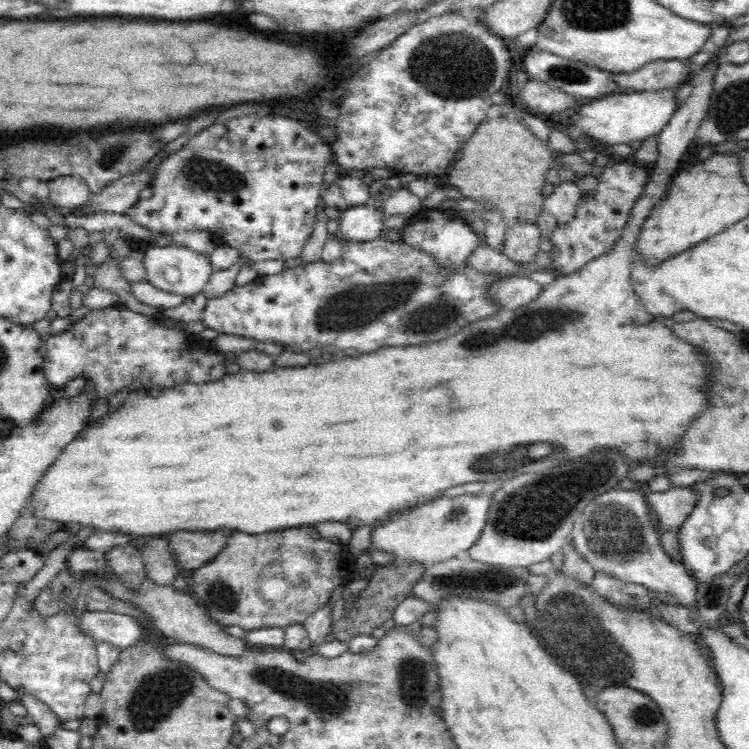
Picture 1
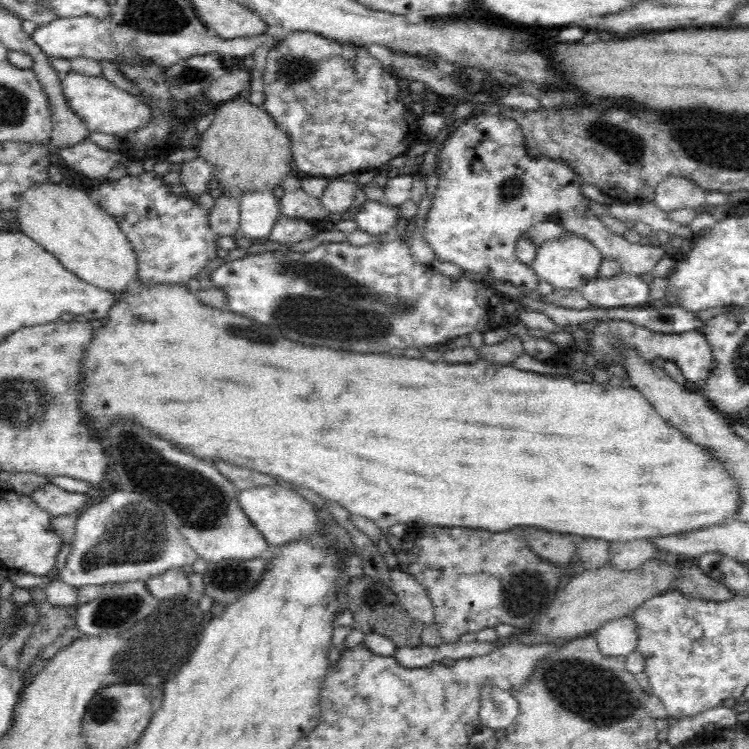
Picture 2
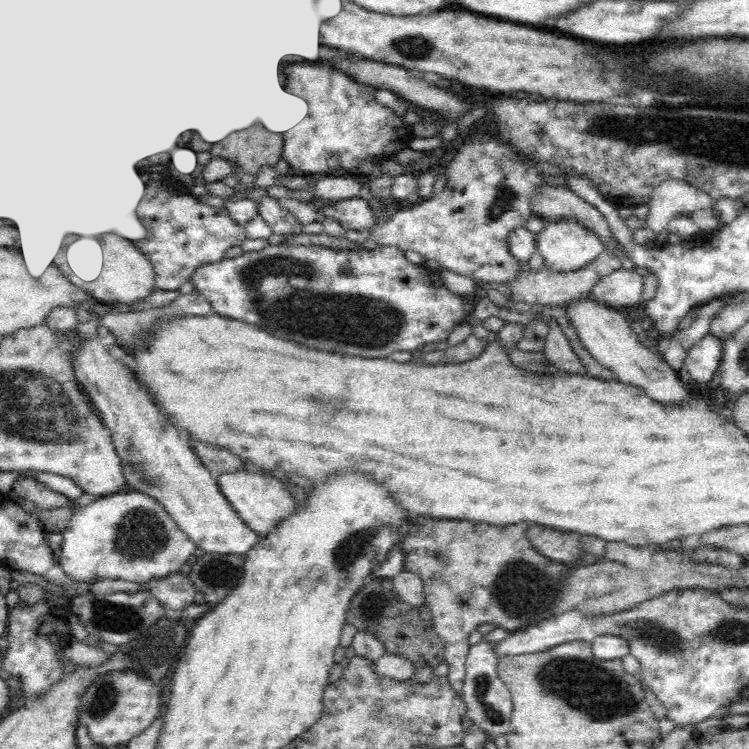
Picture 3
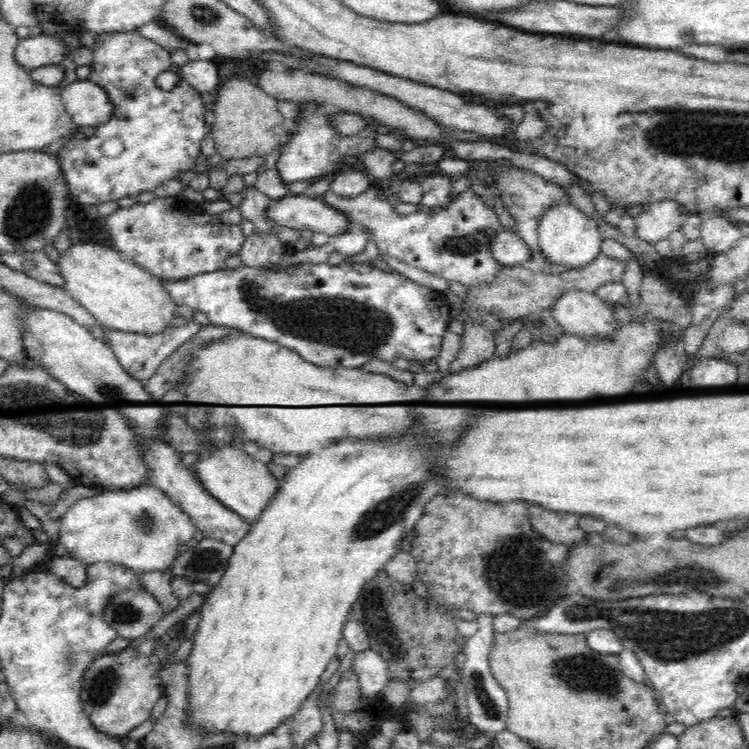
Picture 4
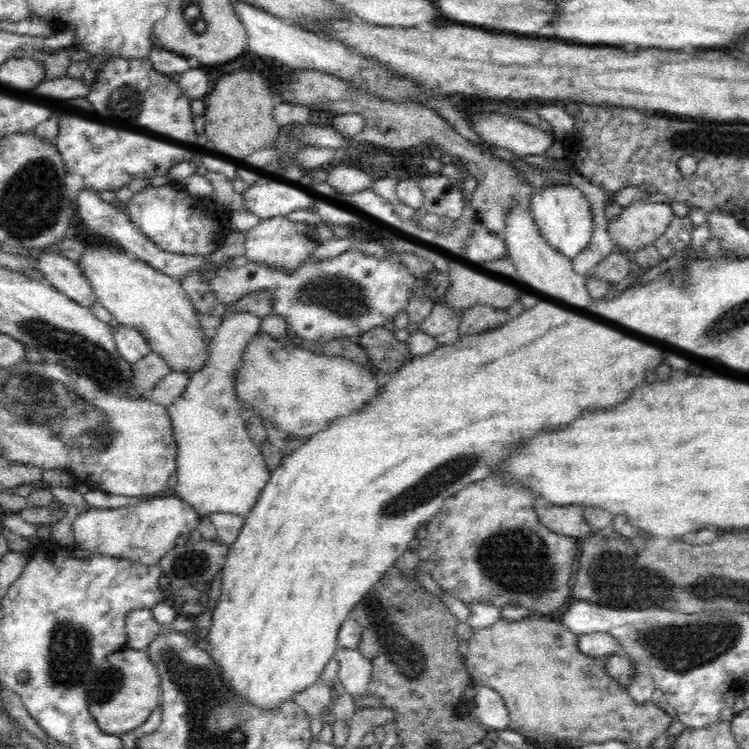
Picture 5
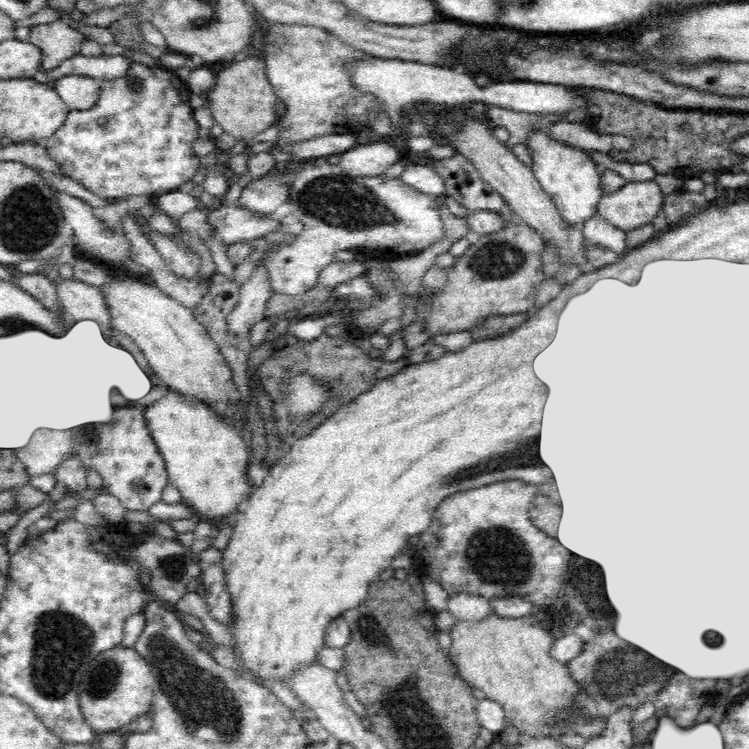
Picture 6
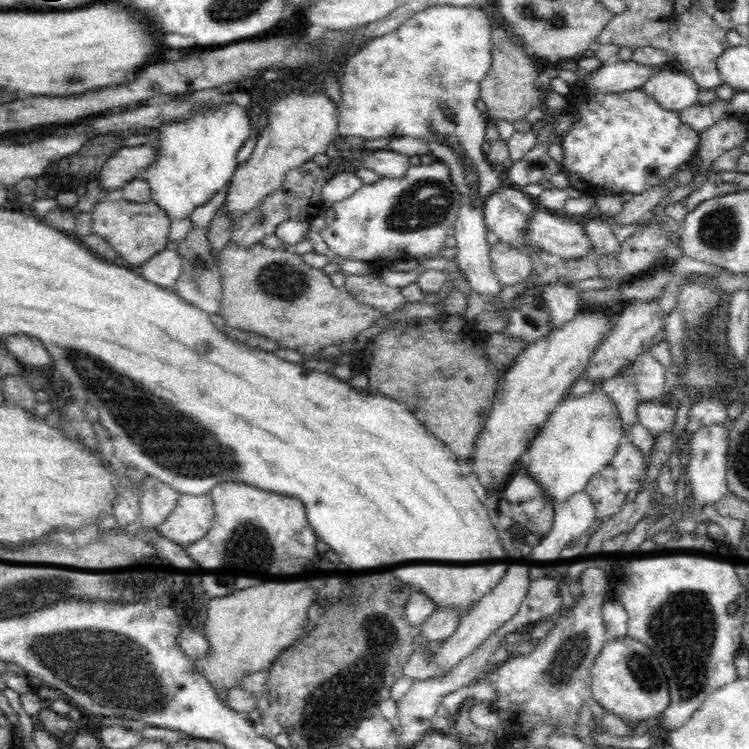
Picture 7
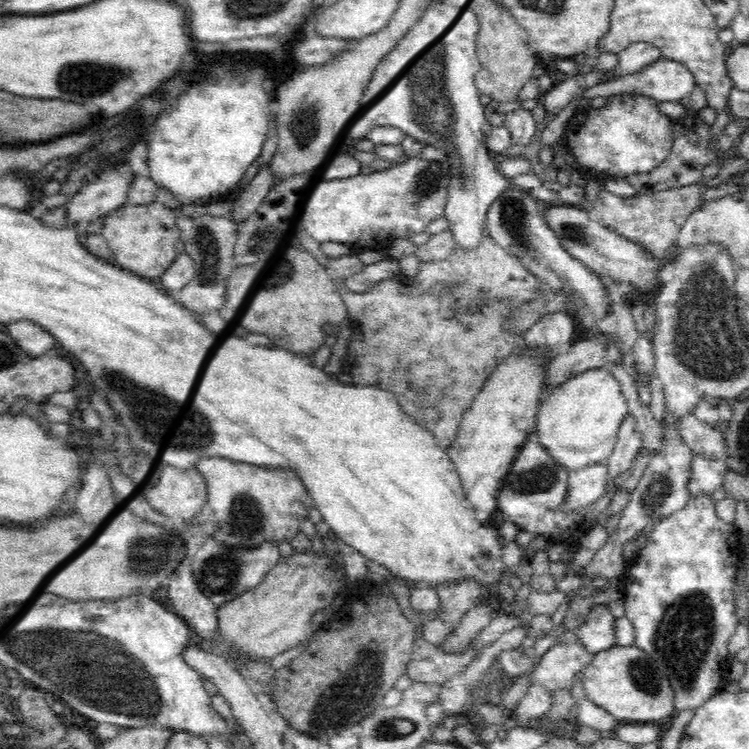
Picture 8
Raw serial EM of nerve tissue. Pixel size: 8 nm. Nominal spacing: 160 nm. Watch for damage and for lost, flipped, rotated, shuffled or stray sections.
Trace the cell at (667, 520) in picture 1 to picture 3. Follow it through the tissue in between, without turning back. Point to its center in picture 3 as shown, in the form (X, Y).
(44, 499)

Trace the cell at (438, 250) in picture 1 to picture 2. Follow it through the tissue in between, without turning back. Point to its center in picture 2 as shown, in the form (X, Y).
(291, 232)

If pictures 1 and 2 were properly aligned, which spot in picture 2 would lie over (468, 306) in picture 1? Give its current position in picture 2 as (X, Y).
(280, 306)

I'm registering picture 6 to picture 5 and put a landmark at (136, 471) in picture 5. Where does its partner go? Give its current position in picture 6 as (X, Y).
(132, 476)

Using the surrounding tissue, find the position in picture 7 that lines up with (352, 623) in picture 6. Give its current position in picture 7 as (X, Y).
(393, 608)

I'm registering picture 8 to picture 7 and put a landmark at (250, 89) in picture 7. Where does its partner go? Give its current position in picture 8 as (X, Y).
(262, 95)

